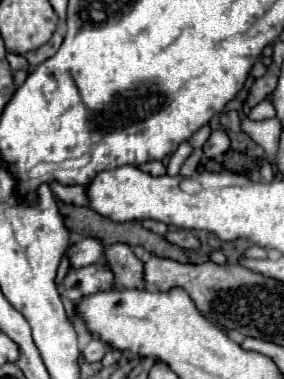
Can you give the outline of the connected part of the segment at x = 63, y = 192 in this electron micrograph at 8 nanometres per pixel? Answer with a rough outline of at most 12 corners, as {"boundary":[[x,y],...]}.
{"boundary":[[51,183],[53,195],[71,205],[87,205],[81,185]]}

